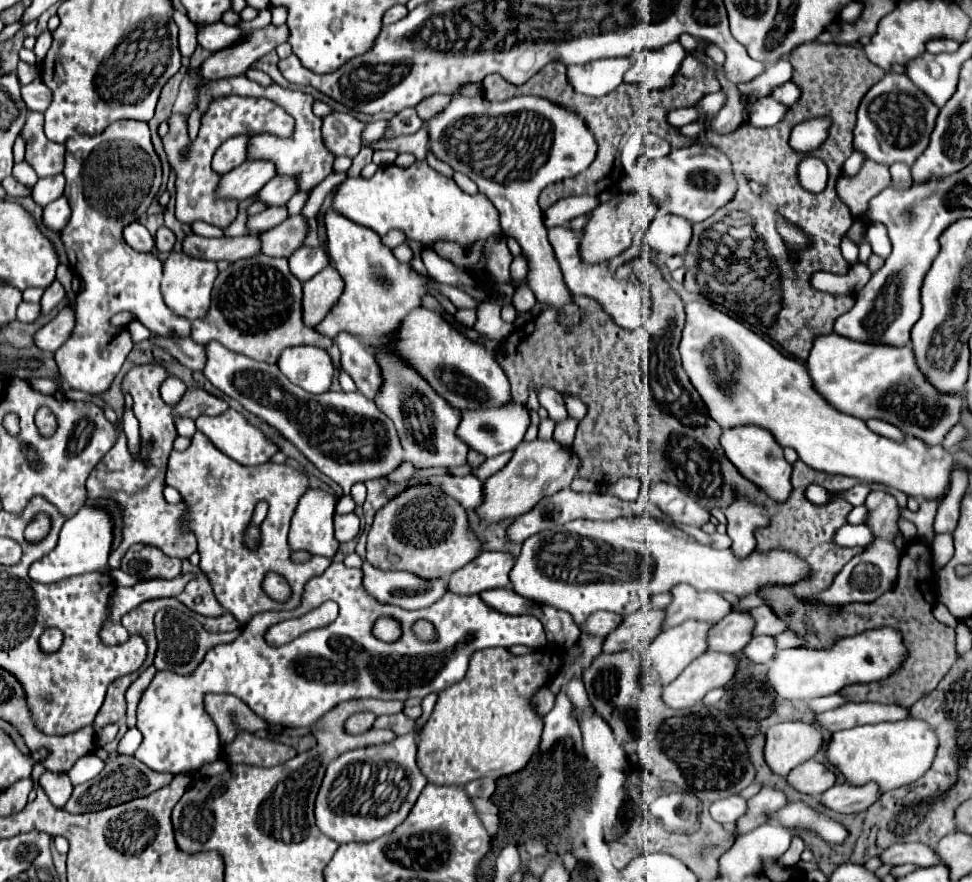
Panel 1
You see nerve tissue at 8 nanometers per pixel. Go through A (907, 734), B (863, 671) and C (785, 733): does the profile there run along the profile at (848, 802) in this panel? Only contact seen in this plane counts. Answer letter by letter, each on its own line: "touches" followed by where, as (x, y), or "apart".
A: touches (865, 784)
B: apart
C: apart

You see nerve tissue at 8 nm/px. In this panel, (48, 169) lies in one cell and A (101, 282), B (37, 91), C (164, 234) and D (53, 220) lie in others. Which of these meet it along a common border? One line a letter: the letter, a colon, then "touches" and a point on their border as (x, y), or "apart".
A: touches (63, 158)
B: touches (37, 111)
C: apart
D: apart

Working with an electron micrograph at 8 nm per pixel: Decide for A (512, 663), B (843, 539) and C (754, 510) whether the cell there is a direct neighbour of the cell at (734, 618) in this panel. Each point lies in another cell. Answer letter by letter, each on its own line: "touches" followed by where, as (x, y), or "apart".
A: apart
B: apart
C: apart

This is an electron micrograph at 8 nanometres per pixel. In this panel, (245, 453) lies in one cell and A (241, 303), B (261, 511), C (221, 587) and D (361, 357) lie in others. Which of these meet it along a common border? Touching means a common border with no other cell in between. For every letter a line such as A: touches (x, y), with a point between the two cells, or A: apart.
A: apart
B: apart
C: touches (227, 454)
D: apart

